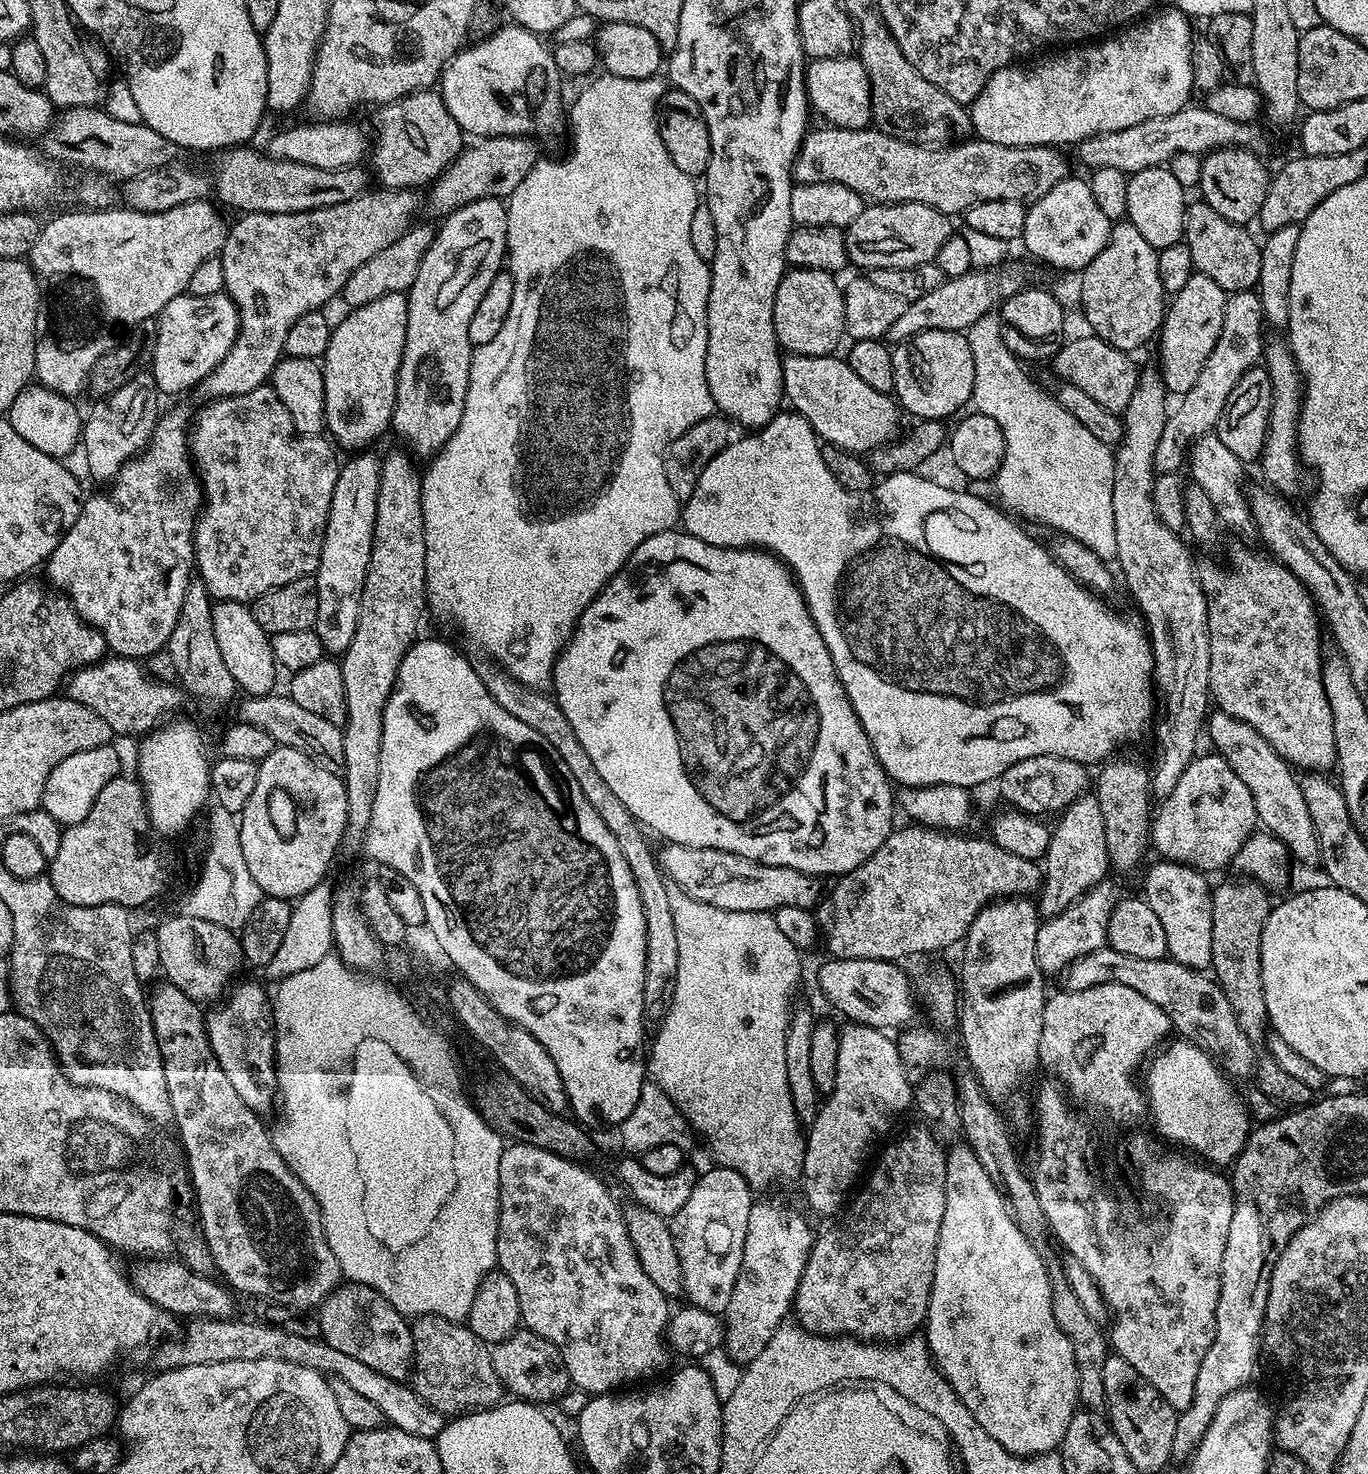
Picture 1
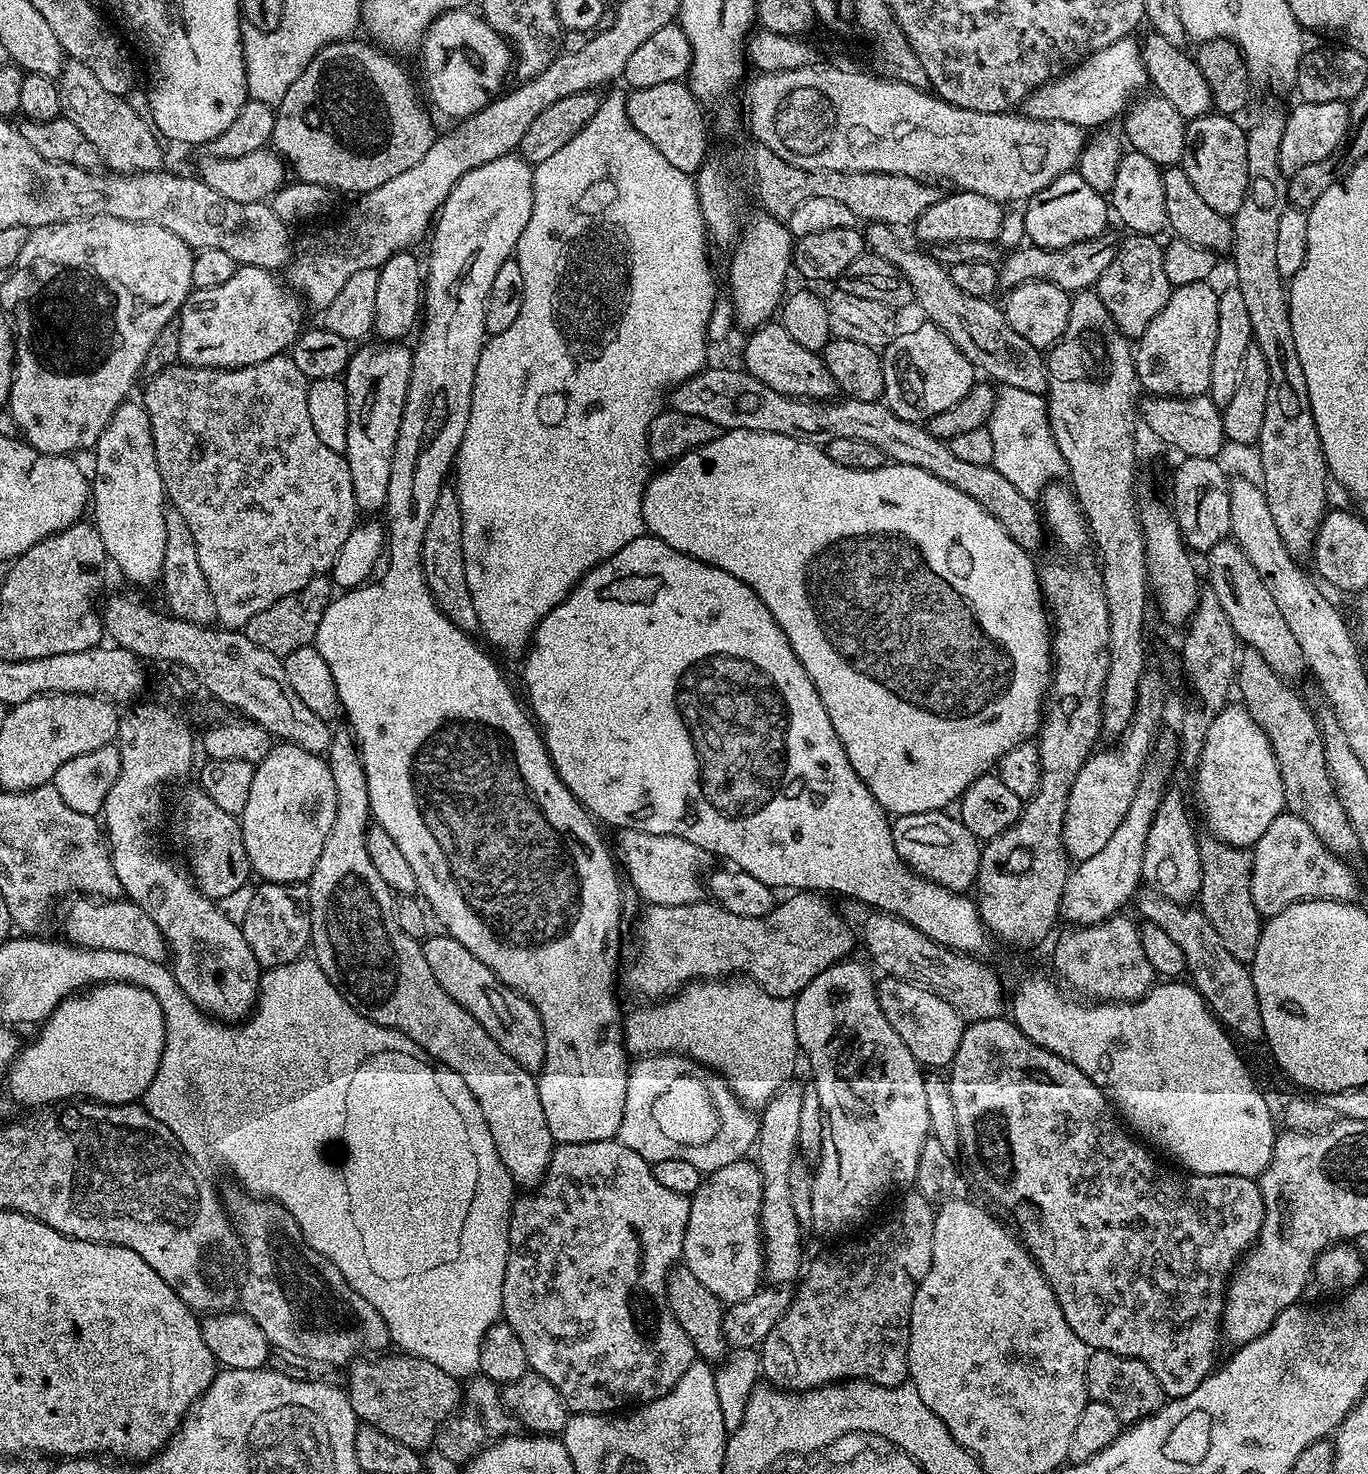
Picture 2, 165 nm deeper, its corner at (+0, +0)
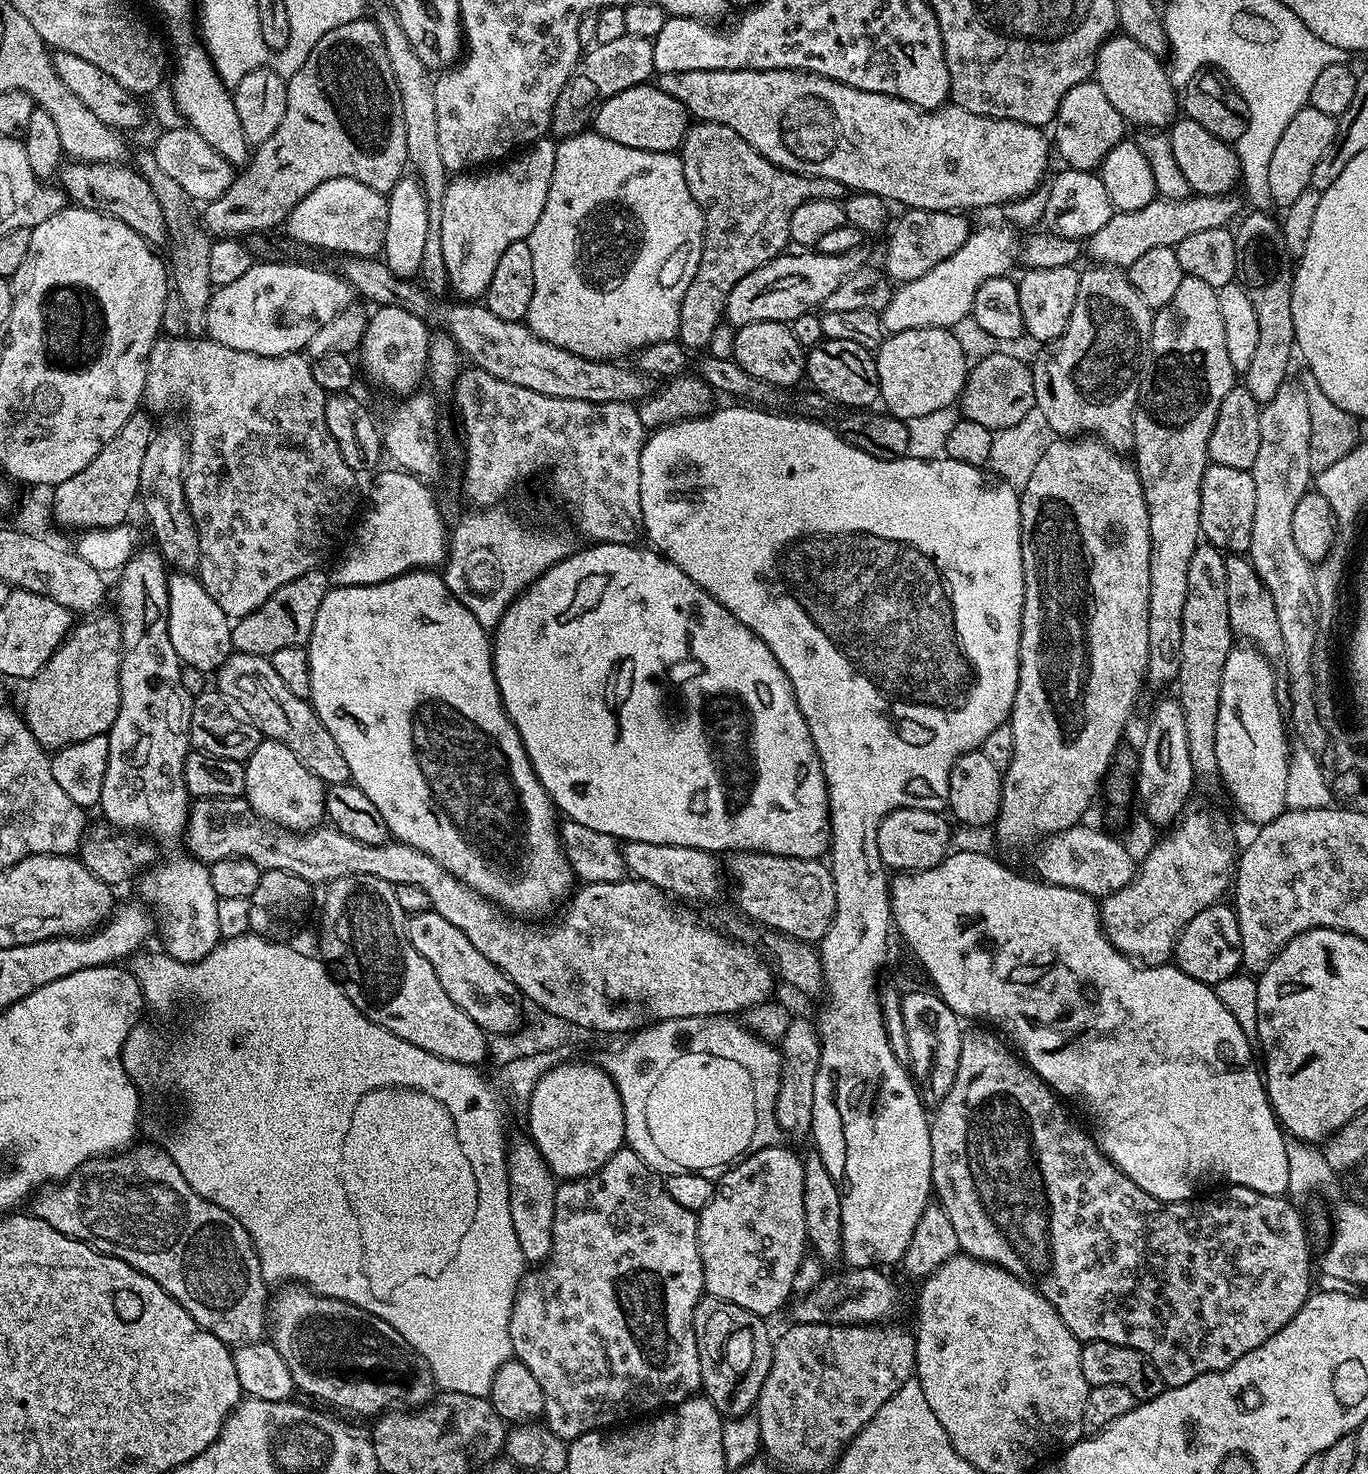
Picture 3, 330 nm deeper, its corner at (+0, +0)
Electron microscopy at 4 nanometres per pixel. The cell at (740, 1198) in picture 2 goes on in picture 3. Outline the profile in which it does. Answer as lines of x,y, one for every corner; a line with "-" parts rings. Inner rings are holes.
763,1148
733,1164
719,1177
714,1198
698,1214
698,1246
704,1271
704,1290
707,1295
734,1302
755,1316
771,1318
793,1295
794,1276
809,1247
806,1230
806,1210
802,1186
804,1162
788,1148

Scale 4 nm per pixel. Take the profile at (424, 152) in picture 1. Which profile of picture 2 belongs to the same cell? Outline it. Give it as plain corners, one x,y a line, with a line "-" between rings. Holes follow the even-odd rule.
356,39
339,40
311,53
302,74
294,78
294,86
286,90
286,98
275,105
276,121
270,144
284,157
287,167
296,171
297,181
363,194
380,188
382,182
390,182
390,178
402,174
402,170
410,170
410,166
422,162
422,154
436,141
438,128
428,117
429,109
420,105
420,96
403,66
391,60
396,58
363,39

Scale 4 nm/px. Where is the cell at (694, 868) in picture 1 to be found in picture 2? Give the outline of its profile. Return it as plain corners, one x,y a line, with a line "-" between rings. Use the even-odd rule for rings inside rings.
625,828
617,836
620,836
616,840
617,849
615,848
619,867
626,880
628,875
633,890
648,900
646,902
649,905
682,906
705,899
706,884
702,876
700,880
700,871
704,868
706,854
698,846
694,846
694,842
666,834
646,834
633,828

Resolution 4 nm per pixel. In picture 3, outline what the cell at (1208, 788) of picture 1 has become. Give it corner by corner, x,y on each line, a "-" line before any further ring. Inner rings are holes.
1240,642
1233,646
1226,658
1226,666
1222,666
1218,722
1214,734
1219,783
1232,795
1237,810
1255,826
1269,824
1288,808
1289,733
1286,731
1285,713
1284,716
1280,713
1276,672
1272,668
1275,668
1273,661
1266,659
1251,644

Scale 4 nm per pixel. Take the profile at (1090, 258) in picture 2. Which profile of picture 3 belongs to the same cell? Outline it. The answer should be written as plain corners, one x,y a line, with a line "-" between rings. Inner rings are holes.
1193,194
1187,200
1157,198
1142,206
1142,210
1113,211
1110,222
1106,222
1102,230
1088,237
1087,255
1089,252
1096,259
1093,261
1097,265
1126,270
1134,262
1138,262
1142,254
1150,250
1158,250
1158,246
1175,248
1178,242
1182,242
1182,238
1190,238
1190,234
1231,225
1237,219
1236,211
1240,208
1239,202
1234,197
1235,195
1232,194
1222,196

